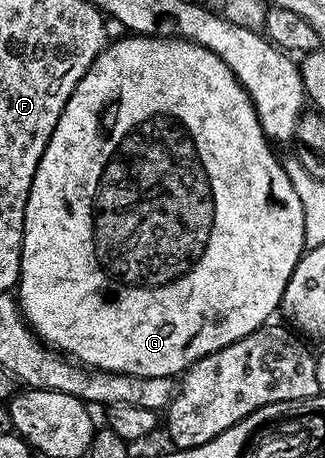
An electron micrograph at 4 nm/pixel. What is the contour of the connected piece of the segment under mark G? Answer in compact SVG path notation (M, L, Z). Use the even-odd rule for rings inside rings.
M125 34L120 39L113 39L105 43L103 50L94 58L88 73L74 86L74 94L66 102L62 114L58 118L58 126L54 126L54 134L34 170L34 182L30 186L30 194L26 202L26 214L24 215L24 233L22 234L22 252L20 254L20 282L18 285L18 303L20 313L29 328L40 337L47 347L87 366L92 370L101 372L121 372L122 374L138 374L139 376L154 376L157 374L182 374L194 362L206 358L206 354L214 354L214 350L222 350L222 346L230 346L230 342L238 342L238 338L246 338L254 330L258 330L264 324L273 319L272 311L281 307L284 291L290 282L290 274L294 274L296 264L304 255L306 247L304 244L303 206L299 201L298 193L291 185L290 178L284 169L281 157L272 153L273 145L268 135L262 130L260 119L256 113L254 102L250 94L238 82L238 78L210 50L198 46L193 40L181 40L178 36L138 36Z

